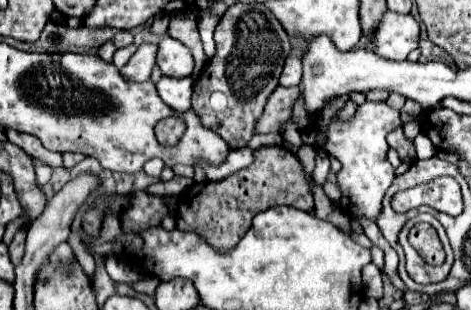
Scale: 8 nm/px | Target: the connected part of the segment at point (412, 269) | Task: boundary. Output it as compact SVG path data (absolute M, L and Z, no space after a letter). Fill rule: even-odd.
M421 213L414 219L409 220L408 223L404 225L404 231L400 233L400 245L404 247L404 253L406 253L406 269L408 269L410 277L412 277L418 285L438 283L438 281L442 281L442 279L450 273L450 267L452 267L452 261L454 261L454 257L452 257L452 247L450 247L450 243L448 243L448 237L446 237L444 227L440 227L440 223L438 223L431 214ZM417 222L430 223L430 225L436 229L436 233L438 233L438 237L440 237L440 241L442 241L442 245L444 245L444 251L446 251L446 261L444 261L442 265L428 265L428 263L416 253L416 249L408 243L408 231L410 231L410 227Z

